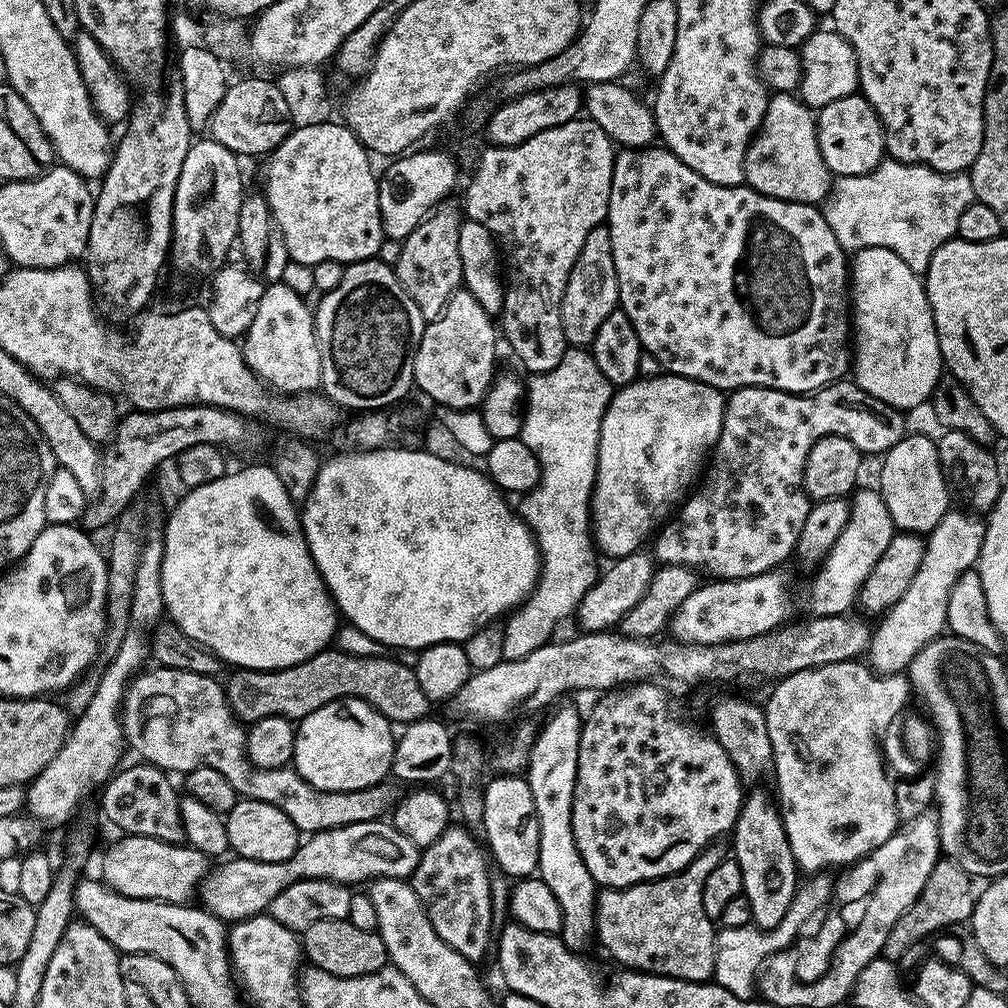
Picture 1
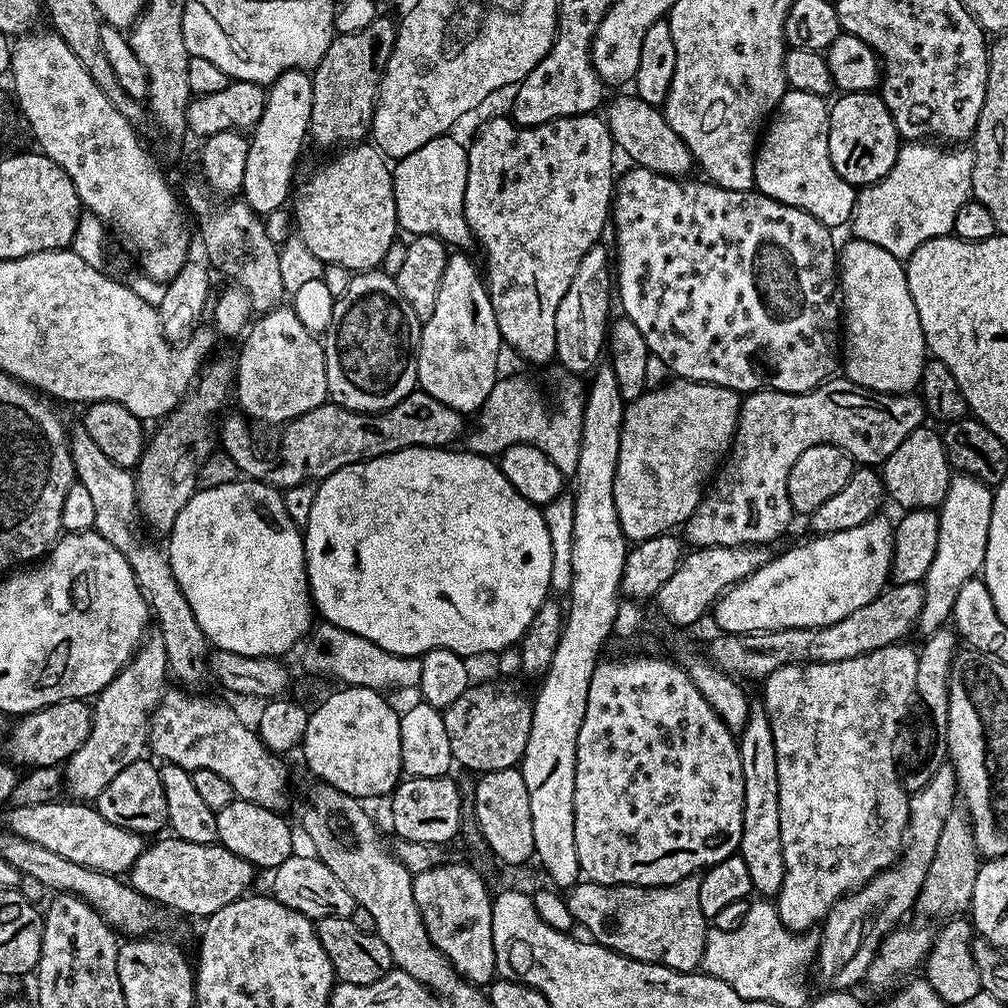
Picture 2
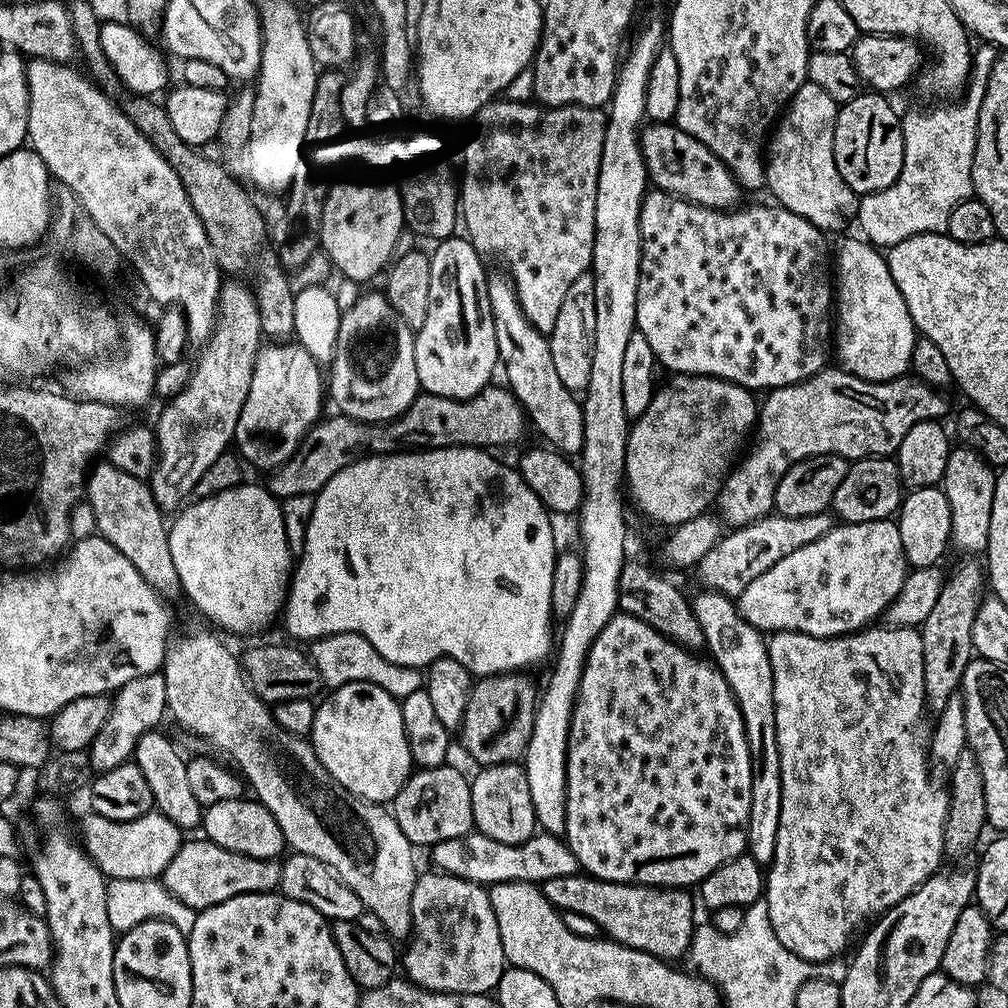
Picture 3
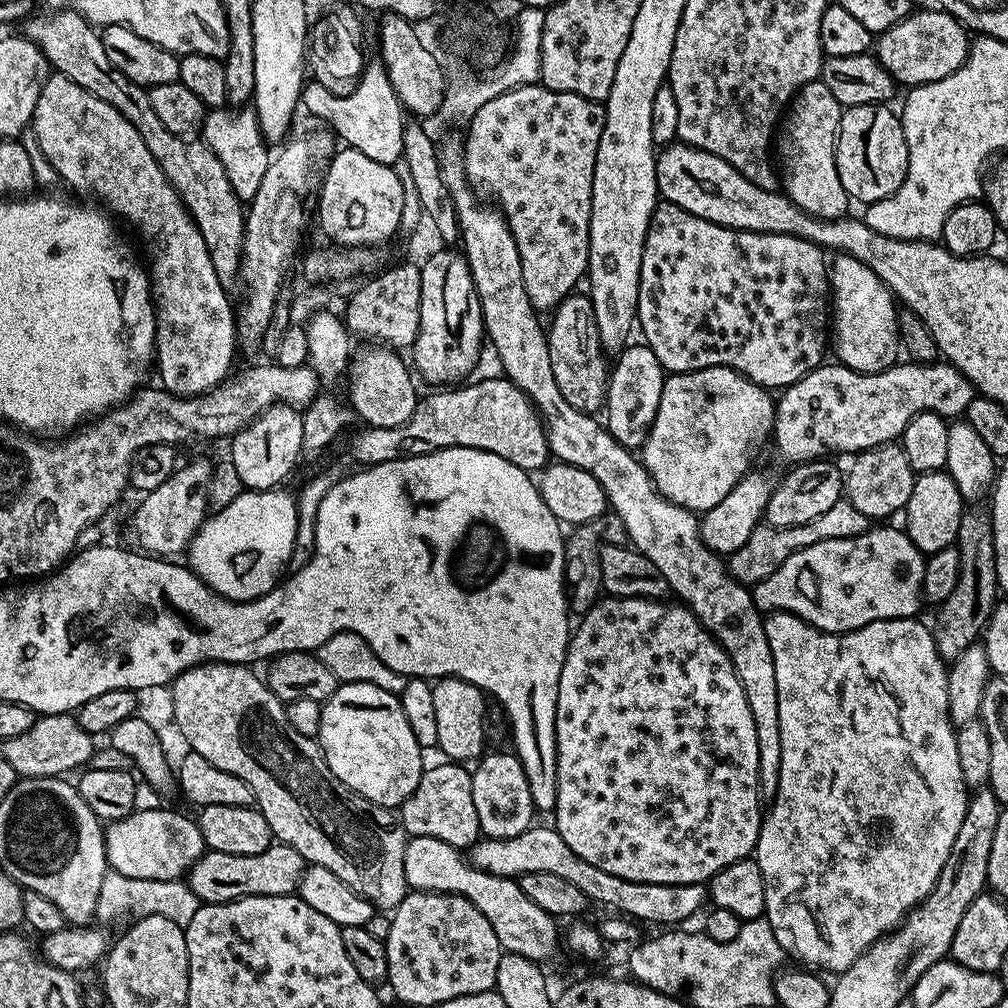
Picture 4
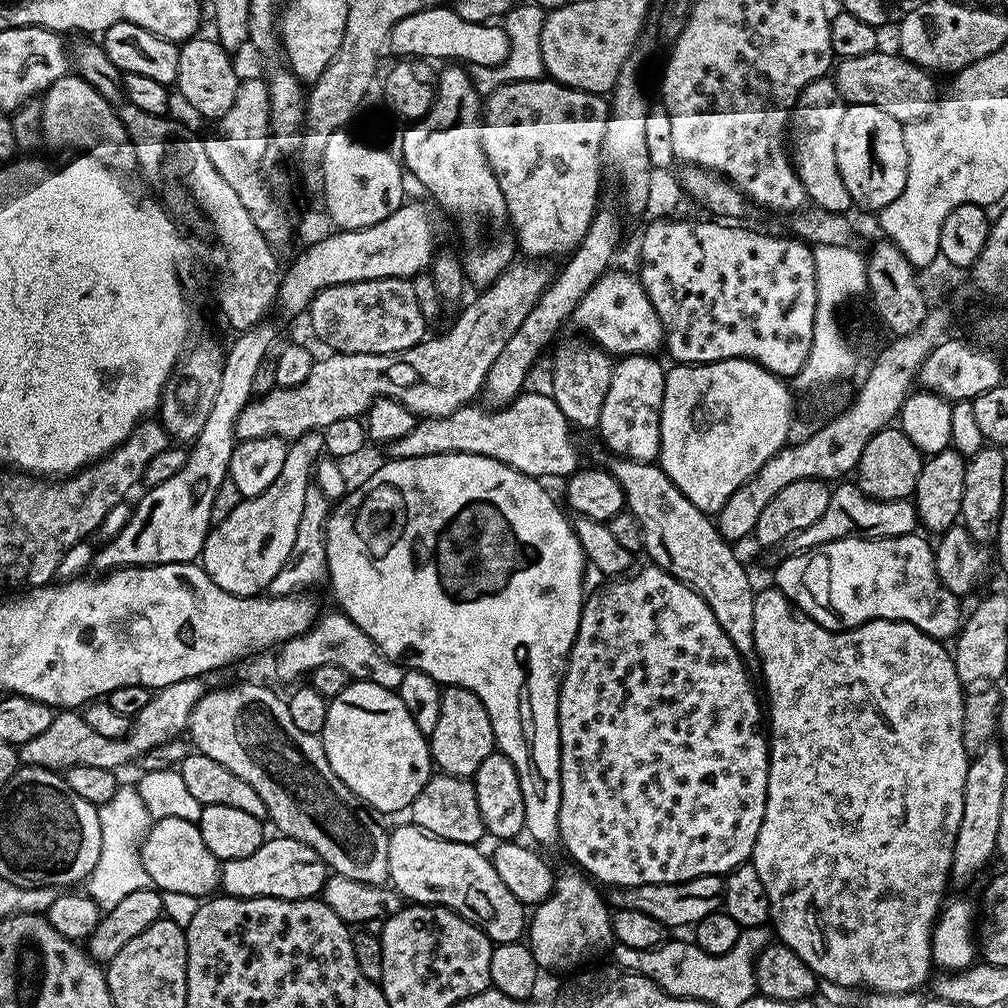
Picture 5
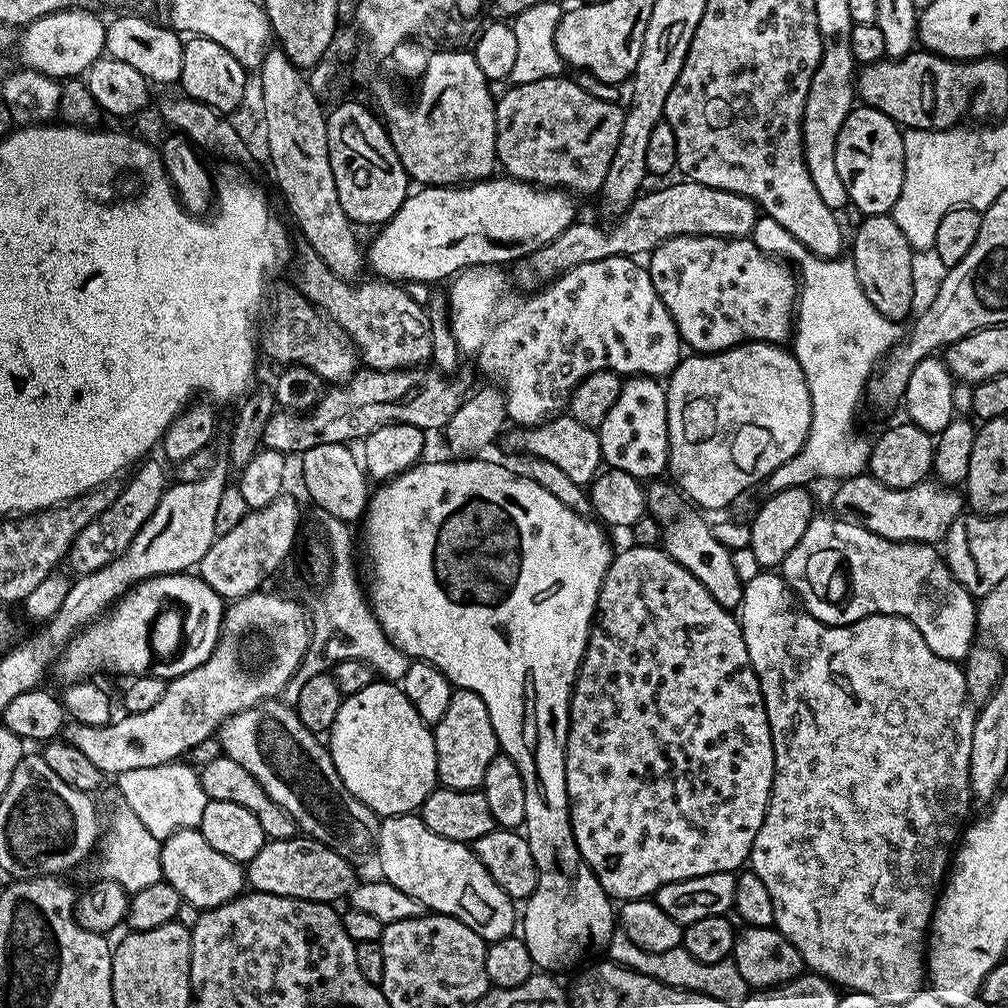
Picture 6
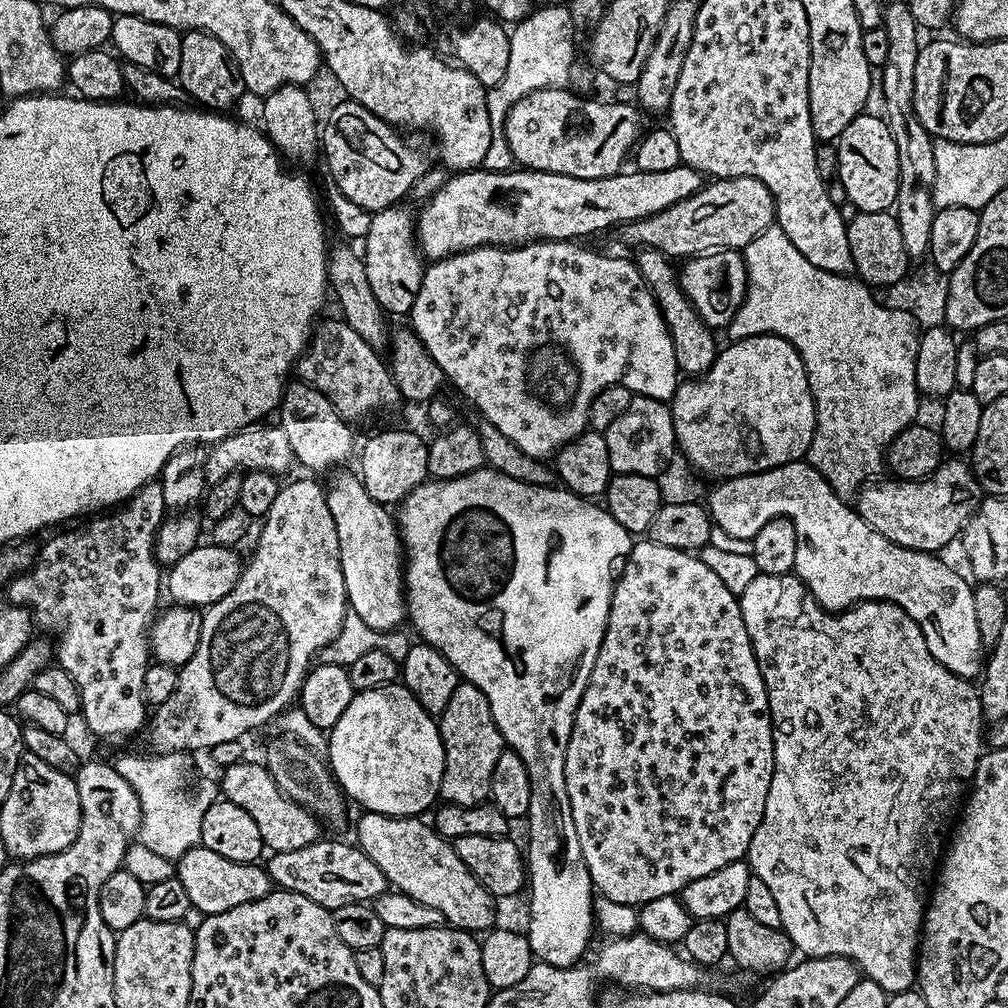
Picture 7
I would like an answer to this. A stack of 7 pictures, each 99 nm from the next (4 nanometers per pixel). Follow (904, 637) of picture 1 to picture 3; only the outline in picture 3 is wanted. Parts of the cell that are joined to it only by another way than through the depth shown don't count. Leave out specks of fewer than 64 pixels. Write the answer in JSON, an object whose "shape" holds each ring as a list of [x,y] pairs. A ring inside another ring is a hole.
{"shape":[[[956,446],[949,451],[942,487],[946,500],[950,502],[952,544],[958,551],[964,552],[960,554],[980,554],[987,549],[996,477],[997,473],[992,465],[986,463],[974,449]]]}

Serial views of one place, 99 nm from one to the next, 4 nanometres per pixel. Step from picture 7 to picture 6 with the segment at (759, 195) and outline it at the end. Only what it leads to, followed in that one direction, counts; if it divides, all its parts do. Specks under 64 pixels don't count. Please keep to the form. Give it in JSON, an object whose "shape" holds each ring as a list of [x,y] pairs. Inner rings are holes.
{"shape":[[[687,178],[679,182],[681,184],[656,188],[637,196],[636,201],[609,228],[583,222],[571,224],[558,234],[558,238],[554,238],[554,242],[519,261],[515,265],[514,280],[528,288],[524,290],[536,290],[555,280],[561,272],[569,272],[574,266],[582,266],[586,262],[602,262],[602,258],[615,256],[647,257],[659,244],[675,236],[748,238],[753,235],[758,219],[758,209],[753,200],[730,190],[702,186]]]}

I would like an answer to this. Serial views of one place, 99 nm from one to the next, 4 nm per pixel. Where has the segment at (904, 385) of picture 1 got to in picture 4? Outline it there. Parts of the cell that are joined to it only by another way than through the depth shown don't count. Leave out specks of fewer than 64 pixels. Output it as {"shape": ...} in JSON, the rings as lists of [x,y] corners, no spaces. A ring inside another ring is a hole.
{"shape":[[[843,254],[833,255],[830,260],[830,308],[834,313],[834,348],[836,344],[835,359],[844,367],[854,370],[855,372],[882,372],[885,368],[892,367],[897,363],[898,349],[900,348],[900,322],[898,319],[898,304],[894,299],[892,291],[878,278],[878,274],[874,274],[874,270],[870,270],[862,262],[858,262],[858,258],[853,256],[845,256]]]}

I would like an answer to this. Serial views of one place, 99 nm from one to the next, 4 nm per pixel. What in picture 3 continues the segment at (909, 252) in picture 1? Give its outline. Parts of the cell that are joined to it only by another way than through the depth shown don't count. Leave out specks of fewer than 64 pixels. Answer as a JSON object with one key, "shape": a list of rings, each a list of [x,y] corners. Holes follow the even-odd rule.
{"shape":[[[980,46],[972,53],[970,83],[961,104],[944,102],[933,112],[912,112],[903,117],[904,161],[898,178],[877,192],[861,195],[856,220],[873,245],[891,246],[914,234],[944,232],[950,222],[950,210],[969,199],[972,191],[972,163],[976,149],[976,127],[984,98],[984,87],[998,52],[992,46]]]}

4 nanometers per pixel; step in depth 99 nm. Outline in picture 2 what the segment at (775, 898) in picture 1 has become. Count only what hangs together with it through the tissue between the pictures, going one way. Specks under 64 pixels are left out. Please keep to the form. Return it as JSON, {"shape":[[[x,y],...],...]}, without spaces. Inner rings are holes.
{"shape":[[[763,703],[749,707],[746,726],[738,733],[742,758],[742,782],[744,783],[744,809],[742,810],[742,838],[739,856],[750,870],[750,882],[761,897],[775,898],[786,874],[782,858],[782,838],[778,822],[778,762],[774,750],[774,734],[768,725],[768,715]]]}

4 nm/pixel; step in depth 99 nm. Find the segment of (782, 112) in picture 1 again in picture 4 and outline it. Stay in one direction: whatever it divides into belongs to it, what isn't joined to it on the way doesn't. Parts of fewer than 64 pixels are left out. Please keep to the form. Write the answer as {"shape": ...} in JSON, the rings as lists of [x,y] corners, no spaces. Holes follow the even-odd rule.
{"shape":[[[819,78],[812,80],[793,96],[774,144],[784,195],[811,216],[823,220],[839,220],[849,215],[850,197],[842,186],[842,178],[838,178],[836,165],[836,135],[840,132],[841,115],[838,98],[830,94],[829,88]]]}

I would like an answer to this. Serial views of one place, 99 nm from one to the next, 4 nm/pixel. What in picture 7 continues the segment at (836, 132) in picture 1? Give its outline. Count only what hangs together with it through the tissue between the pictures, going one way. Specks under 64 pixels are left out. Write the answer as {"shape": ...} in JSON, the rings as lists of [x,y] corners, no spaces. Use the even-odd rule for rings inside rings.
{"shape":[[[861,114],[856,116],[842,130],[842,134],[835,141],[836,168],[840,171],[838,183],[846,190],[847,203],[853,204],[856,212],[886,212],[895,205],[898,194],[898,149],[894,147],[894,134],[890,134],[888,121],[879,115],[868,116]]]}

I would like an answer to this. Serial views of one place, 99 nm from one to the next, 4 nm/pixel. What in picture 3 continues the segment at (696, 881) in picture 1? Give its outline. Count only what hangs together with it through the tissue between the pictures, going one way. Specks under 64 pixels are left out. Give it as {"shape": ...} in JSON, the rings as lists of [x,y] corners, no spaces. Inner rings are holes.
{"shape":[[[577,874],[559,876],[544,881],[544,897],[561,913],[586,914],[600,927],[607,939],[642,950],[667,962],[676,962],[691,946],[692,933],[698,925],[692,909],[694,896],[676,886],[645,886],[642,884],[615,884],[598,880],[595,876]]]}

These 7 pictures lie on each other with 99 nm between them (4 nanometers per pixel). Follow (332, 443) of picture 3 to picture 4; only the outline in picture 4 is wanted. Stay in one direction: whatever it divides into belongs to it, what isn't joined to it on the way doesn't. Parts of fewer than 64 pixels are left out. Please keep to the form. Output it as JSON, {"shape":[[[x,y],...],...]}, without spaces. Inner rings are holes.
{"shape":[[[500,374],[467,384],[451,390],[432,390],[429,396],[421,395],[414,414],[410,414],[402,426],[361,427],[361,432],[354,433],[348,444],[349,454],[357,460],[357,465],[371,466],[443,448],[473,448],[498,454],[498,458],[506,458],[506,462],[529,474],[543,469],[550,460],[548,436],[540,413],[524,391]]]}

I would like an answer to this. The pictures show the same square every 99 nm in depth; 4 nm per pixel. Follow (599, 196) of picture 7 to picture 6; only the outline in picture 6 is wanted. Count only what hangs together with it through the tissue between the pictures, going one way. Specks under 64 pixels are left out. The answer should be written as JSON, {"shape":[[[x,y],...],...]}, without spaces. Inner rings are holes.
{"shape":[[[496,174],[487,180],[474,180],[470,184],[437,184],[435,186],[420,186],[415,189],[402,202],[402,206],[392,215],[388,223],[379,229],[380,232],[372,240],[372,245],[366,248],[366,264],[370,269],[373,268],[377,277],[383,278],[389,282],[409,282],[420,281],[426,285],[435,285],[435,280],[447,281],[464,271],[465,268],[475,268],[481,264],[491,264],[493,266],[508,266],[513,262],[519,262],[524,257],[534,254],[542,246],[554,242],[562,230],[566,230],[571,224],[577,223],[576,204],[571,195],[563,190],[537,186],[526,180],[514,180],[507,174]]]}

